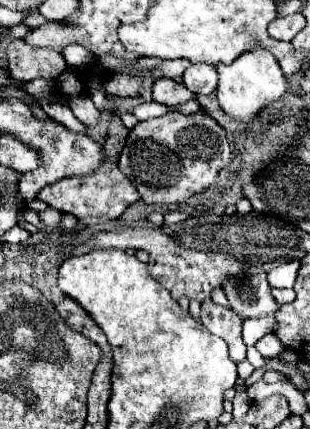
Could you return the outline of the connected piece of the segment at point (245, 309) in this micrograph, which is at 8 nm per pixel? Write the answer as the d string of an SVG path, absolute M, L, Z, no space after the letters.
M267 274L241 276L237 280L227 280L223 290L233 306L233 310L243 318L271 316L277 312L277 302L271 296L271 288L267 282Z

